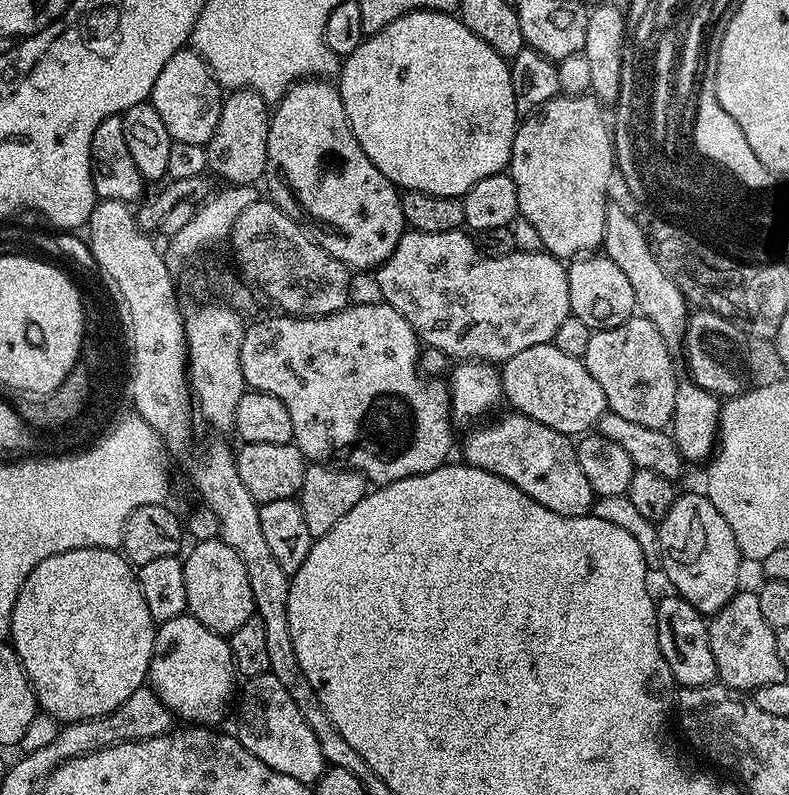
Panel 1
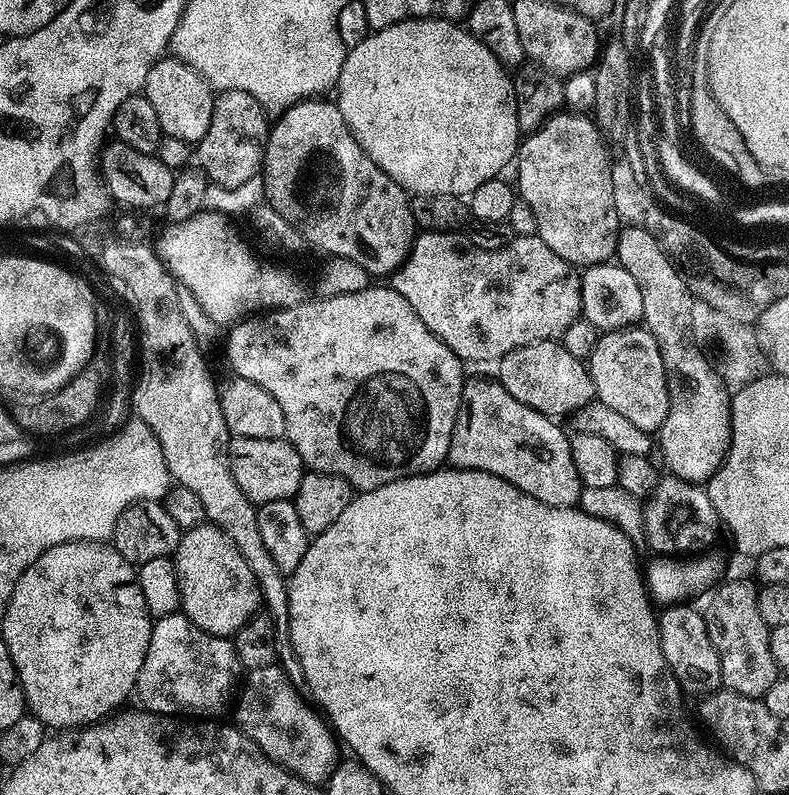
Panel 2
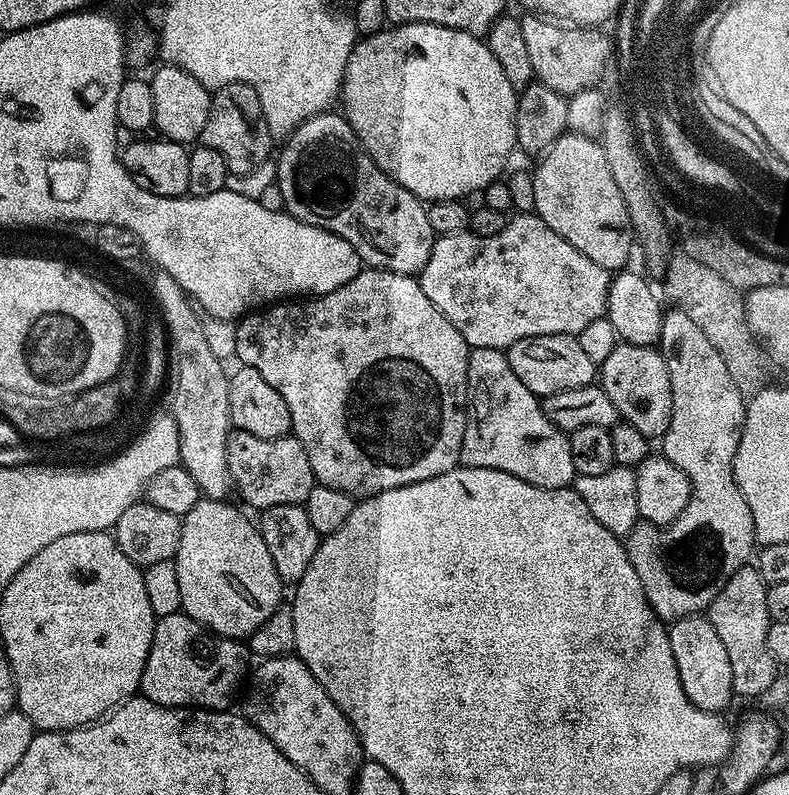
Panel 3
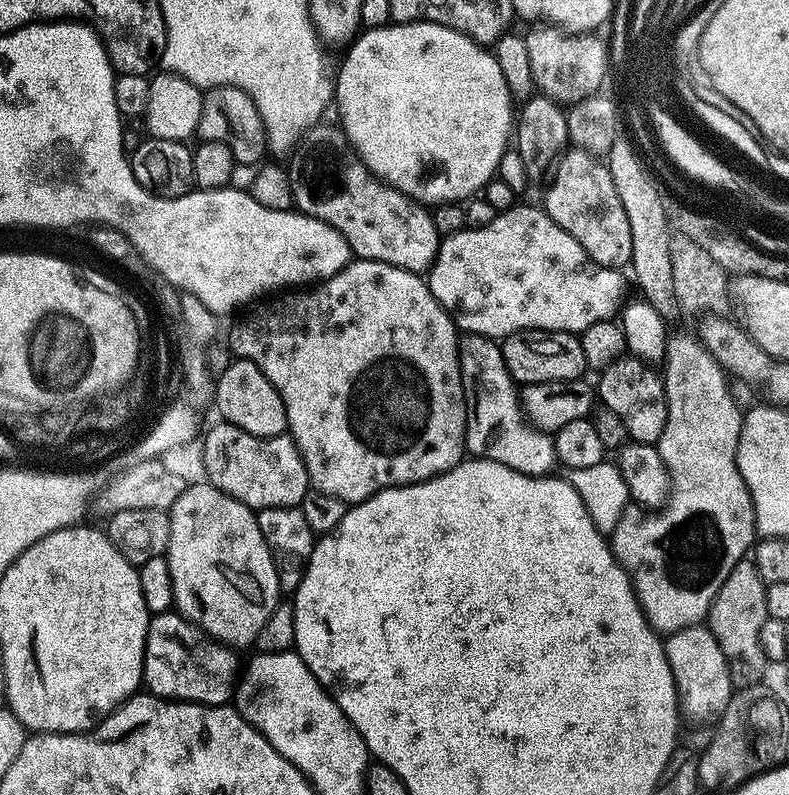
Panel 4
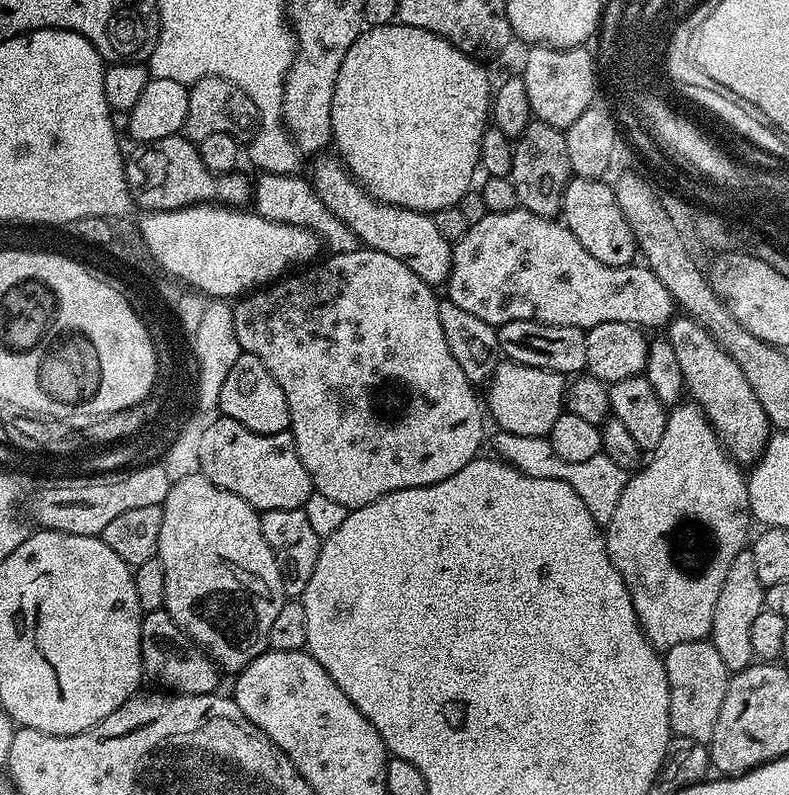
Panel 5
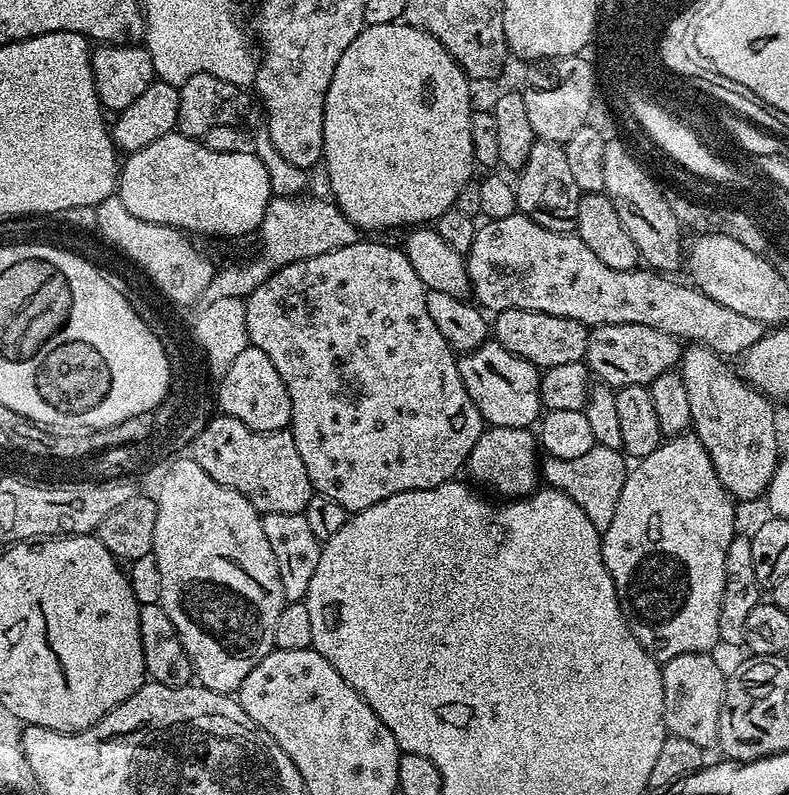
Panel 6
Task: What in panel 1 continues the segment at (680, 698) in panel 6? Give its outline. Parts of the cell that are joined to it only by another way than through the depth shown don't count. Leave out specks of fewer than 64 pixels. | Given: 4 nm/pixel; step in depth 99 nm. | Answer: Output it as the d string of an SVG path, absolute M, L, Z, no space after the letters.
M679 594L671 595L659 597L656 600L658 646L662 646L662 658L666 658L677 685L689 688L690 686L711 684L717 679L717 675L714 654L710 654L708 620Z

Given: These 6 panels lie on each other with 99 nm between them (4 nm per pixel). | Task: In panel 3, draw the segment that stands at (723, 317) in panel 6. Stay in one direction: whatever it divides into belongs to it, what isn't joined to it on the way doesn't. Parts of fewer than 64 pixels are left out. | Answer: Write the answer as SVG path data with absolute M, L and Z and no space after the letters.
M522 212L513 215L502 226L502 230L498 230L489 236L477 236L471 230L465 230L458 234L450 234L449 236L436 236L432 242L432 253L426 262L426 266L421 268L418 273L418 279L422 286L422 294L426 294L426 298L430 298L430 302L434 302L434 306L440 313L446 317L454 326L454 330L458 330L458 334L462 334L462 338L468 344L469 349L473 348L499 348L506 350L514 342L518 342L522 338L534 338L535 336L571 336L577 334L588 326L595 319L603 317L608 307L608 286L610 283L610 274L602 266L598 266L594 262L590 262L590 258L586 258L586 254L582 254L578 250L574 250L574 246L570 246L570 242L566 242L558 234L554 234L554 230L550 230L550 226L546 226L546 222L542 222L542 218L532 212Z

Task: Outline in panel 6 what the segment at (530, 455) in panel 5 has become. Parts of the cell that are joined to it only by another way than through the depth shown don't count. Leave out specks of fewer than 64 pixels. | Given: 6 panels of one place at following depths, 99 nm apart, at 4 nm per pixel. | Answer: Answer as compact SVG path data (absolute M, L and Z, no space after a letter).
M597 444L586 454L578 458L554 458L548 456L542 464L542 480L547 487L557 488L562 494L569 496L594 522L594 526L602 533L614 518L614 509L618 506L618 494L622 494L622 486L626 482L630 468L624 465L625 457L615 448L607 448Z

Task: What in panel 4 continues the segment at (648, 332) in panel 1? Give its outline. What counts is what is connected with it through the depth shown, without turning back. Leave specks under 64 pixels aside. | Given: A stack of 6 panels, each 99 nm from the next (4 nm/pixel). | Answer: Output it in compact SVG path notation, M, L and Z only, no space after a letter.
M624 354L599 373L598 400L603 407L614 410L622 418L629 437L638 444L659 445L662 430L666 426L668 399L664 393L661 373L653 365Z

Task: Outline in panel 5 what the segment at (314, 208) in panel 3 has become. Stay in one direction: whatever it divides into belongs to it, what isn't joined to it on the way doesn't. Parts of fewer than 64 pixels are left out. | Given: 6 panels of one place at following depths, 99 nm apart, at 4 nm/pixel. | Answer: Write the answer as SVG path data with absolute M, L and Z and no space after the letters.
M328 155L315 157L316 165L310 174L312 188L326 204L326 209L336 214L357 235L363 247L382 250L382 254L398 258L398 262L410 266L410 270L414 270L414 274L429 286L443 285L452 269L452 244L438 234L438 226L434 226L431 215L375 200L361 188L339 155Z

